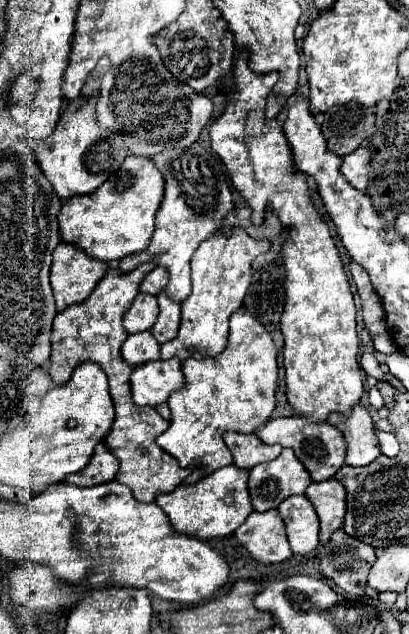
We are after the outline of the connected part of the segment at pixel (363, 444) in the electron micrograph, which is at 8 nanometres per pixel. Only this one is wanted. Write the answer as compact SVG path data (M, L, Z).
M356 404L350 414L330 414L328 422L336 426L346 440L344 462L348 466L368 466L380 456L380 448L374 438L374 422L364 406Z

